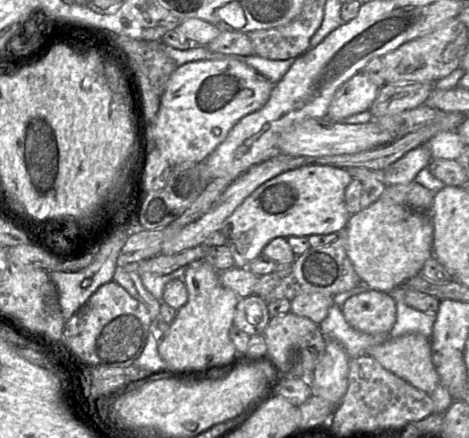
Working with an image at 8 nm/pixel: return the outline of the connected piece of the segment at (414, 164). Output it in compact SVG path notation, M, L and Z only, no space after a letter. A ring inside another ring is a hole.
M425 144L417 146L382 171L383 183L385 186L409 184L422 168L428 167L431 159L431 153Z

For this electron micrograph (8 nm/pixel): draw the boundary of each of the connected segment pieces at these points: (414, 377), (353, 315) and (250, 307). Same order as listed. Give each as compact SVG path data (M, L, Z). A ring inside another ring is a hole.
M410 333L374 346L366 355L415 388L432 394L440 384L433 364L431 338Z
M368 289L341 307L346 321L366 334L388 333L397 319L396 301L388 292Z
M258 295L240 298L235 311L234 325L249 336L263 334L270 320L265 299Z

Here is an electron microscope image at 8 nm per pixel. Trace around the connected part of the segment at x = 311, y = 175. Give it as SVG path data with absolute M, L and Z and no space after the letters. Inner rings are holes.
M310 164L284 172L259 186L220 229L231 250L235 267L247 268L275 238L309 237L343 231L351 216L345 203L345 190L353 179L350 174L344 168Z

